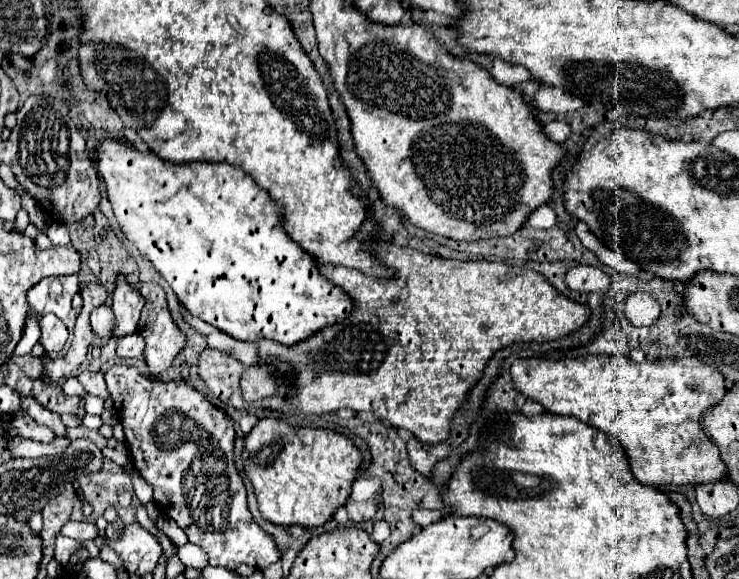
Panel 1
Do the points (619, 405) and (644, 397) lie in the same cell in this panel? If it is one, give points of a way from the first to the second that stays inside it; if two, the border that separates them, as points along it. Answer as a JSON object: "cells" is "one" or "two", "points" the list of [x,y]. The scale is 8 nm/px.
{"cells":"one","points":[[622,400]]}

